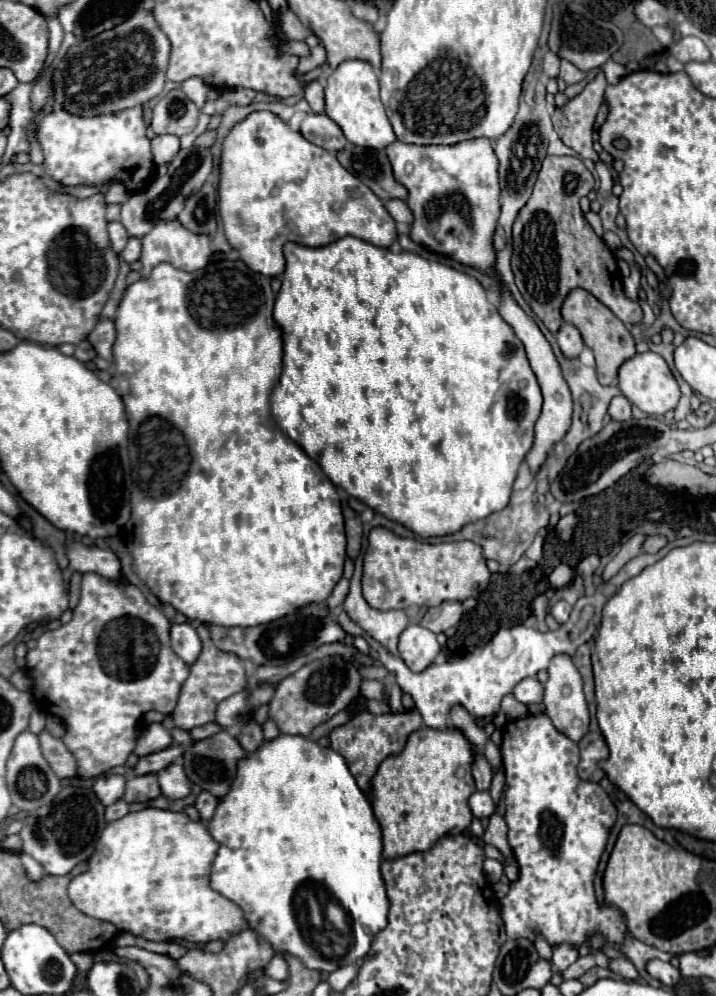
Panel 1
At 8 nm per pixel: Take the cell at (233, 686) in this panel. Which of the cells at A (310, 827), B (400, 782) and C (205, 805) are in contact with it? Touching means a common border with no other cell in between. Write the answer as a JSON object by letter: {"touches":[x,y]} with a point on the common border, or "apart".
{"A":"apart","B":"apart","C":"apart"}

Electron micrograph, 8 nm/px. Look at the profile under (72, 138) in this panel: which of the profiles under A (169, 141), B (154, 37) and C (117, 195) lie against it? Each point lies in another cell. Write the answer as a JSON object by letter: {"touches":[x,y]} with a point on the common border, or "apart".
{"A":{"touches":[151,154]},"B":{"touches":[95,115]},"C":{"touches":[122,185]}}

